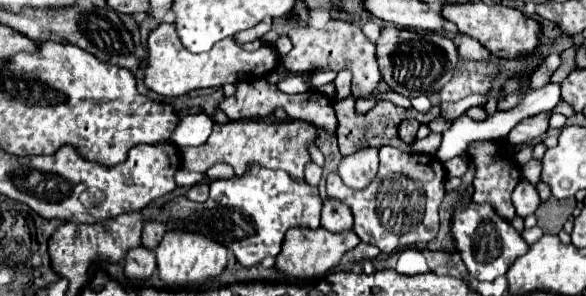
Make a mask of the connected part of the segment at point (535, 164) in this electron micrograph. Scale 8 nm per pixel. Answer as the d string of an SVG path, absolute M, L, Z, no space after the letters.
M530 160L524 168L522 168L522 174L526 180L530 180L532 184L538 184L540 180L540 170L542 170L542 160Z

